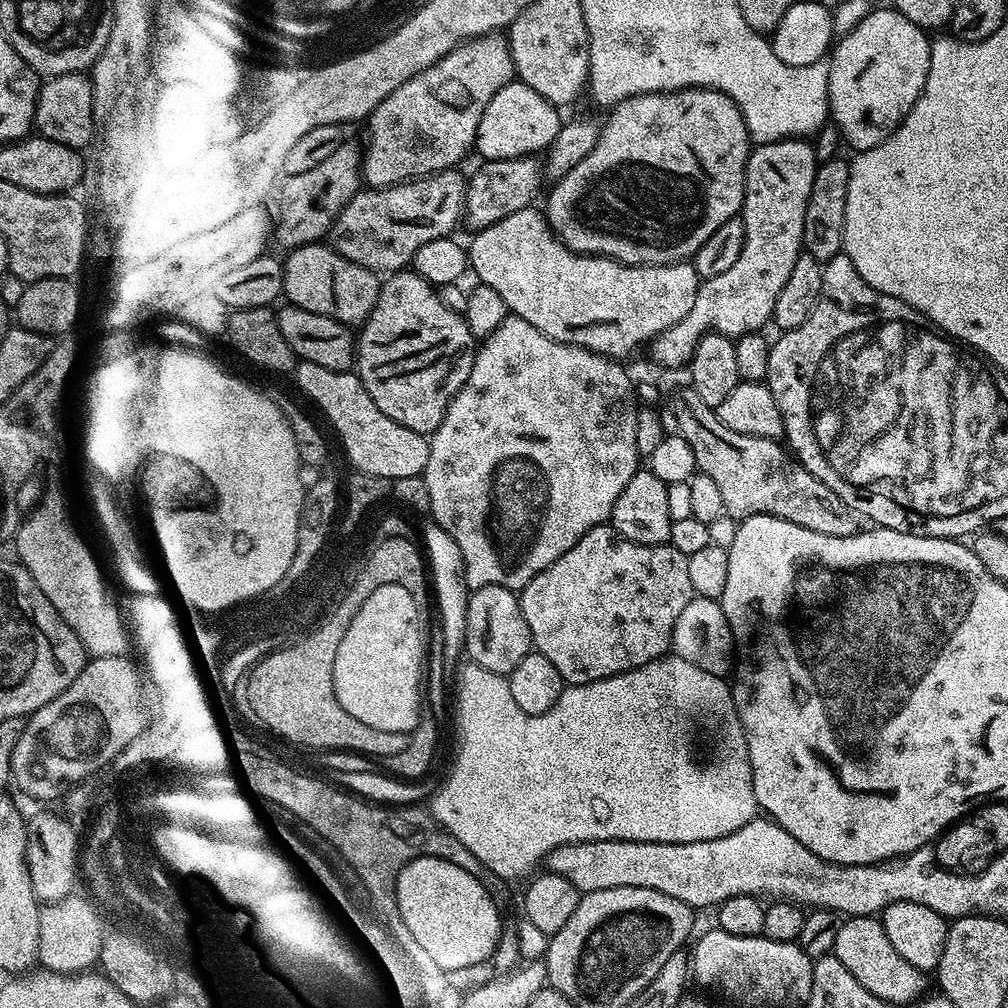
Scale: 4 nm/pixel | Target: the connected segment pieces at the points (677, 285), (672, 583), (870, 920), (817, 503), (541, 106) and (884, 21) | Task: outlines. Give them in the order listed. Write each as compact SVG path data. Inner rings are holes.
M533 206L518 210L477 231L470 243L474 257L470 266L480 275L479 283L498 290L515 315L563 344L577 344L603 356L625 358L635 348L642 347L644 343L645 347L690 314L690 306L694 306L694 298L702 283L695 263L619 264L609 256L581 256L564 244L547 215L538 209Z
M607 523L591 528L562 558L526 585L536 607L534 628L543 655L549 656L572 684L589 684L629 672L669 655L672 631L682 610L694 597L688 557L671 543L639 544L627 540Z
M876 916L847 917L838 930L834 954L842 962L842 966L846 966L846 970L850 970L850 974L854 974L854 978L858 978L858 982L862 982L866 990L870 990L870 994L894 1006L911 1005L925 991L925 973L910 966L910 962L906 962L906 958L902 958L898 950L890 946L890 938L886 938L884 925Z
M684 386L673 398L672 412L676 415L675 431L684 436L692 448L697 469L718 485L724 511L729 517L733 516L733 521L739 522L754 514L770 514L834 538L846 538L861 531L857 513L846 506L826 482L814 478L810 470L802 467L780 440L730 430L730 426L718 418L716 409L706 406L691 386Z
M513 82L498 90L489 102L480 123L480 135L475 147L488 160L518 160L522 156L535 157L543 148L555 145L562 127L561 109L530 85Z
M892 6L873 7L854 30L843 33L835 41L828 67L828 110L831 121L840 132L841 141L845 145L849 144L853 153L870 150L890 138L890 134L894 134L894 130L903 122L904 116L910 114L914 102L922 94L922 86L926 86L931 49L929 33L910 22Z

